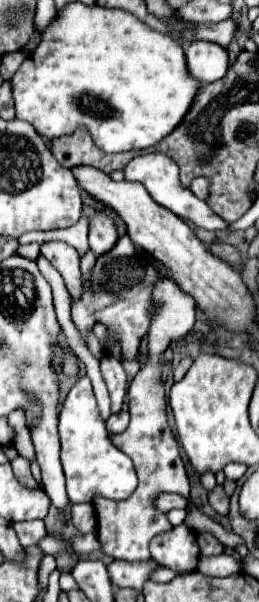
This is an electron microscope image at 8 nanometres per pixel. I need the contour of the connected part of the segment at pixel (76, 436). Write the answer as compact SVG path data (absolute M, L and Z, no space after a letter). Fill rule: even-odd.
M87 375L80 377L65 398L59 412L59 436L61 436L61 464L67 478L67 496L73 504L91 502L95 494L111 500L125 500L137 488L137 474L127 454L117 450L107 434L105 422L97 412L93 386Z

